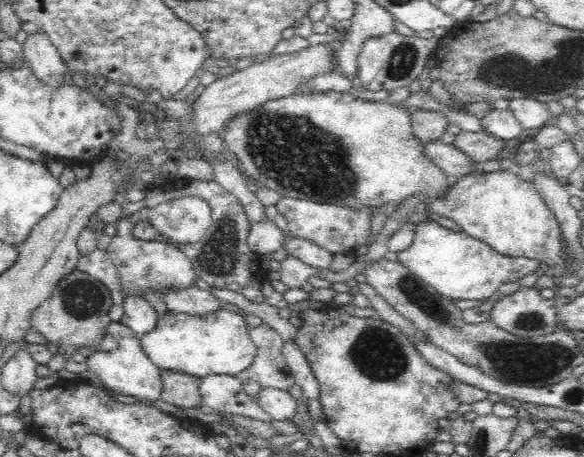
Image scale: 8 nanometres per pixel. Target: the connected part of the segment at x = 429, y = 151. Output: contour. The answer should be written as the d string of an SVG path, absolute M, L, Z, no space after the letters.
M439 140L423 143L423 156L443 170L452 186L459 177L471 174L472 161L455 146L445 145Z

